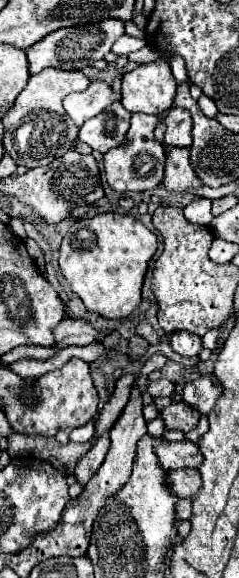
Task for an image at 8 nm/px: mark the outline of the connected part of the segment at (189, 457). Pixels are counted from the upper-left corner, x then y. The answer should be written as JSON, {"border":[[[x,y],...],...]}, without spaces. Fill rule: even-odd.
{"border":[[[162,442],[156,448],[158,460],[166,470],[180,470],[180,468],[196,468],[202,462],[202,452],[196,442]]]}

